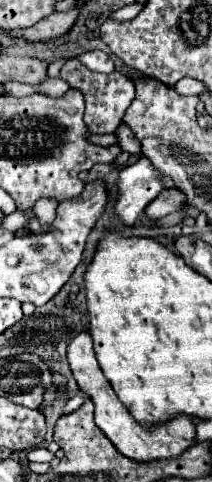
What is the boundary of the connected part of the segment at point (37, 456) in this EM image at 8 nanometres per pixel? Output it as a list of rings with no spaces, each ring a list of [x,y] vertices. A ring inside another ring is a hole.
[[[34,448],[28,452],[28,462],[50,462],[54,458],[52,452],[48,452],[46,448]]]

